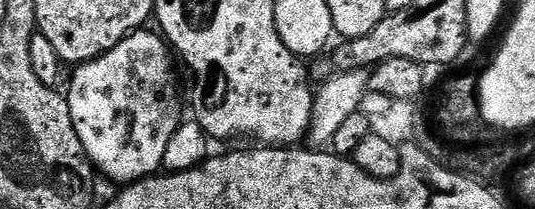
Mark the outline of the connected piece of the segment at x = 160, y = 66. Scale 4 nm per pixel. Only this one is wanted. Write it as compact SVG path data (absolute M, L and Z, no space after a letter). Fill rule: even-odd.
M147 31L133 32L113 46L113 50L101 54L96 60L78 65L72 76L70 73L69 87L65 92L81 146L87 151L92 165L102 175L104 172L109 179L116 180L119 186L135 184L156 175L163 168L165 150L173 134L185 120L183 104L179 101L179 84L175 81L175 64L171 61L172 49L158 31Z

